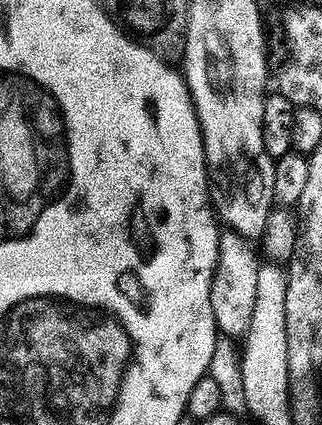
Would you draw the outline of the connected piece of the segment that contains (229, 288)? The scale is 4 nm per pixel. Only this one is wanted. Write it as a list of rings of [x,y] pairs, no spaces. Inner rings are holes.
[[[234,230],[220,233],[218,244],[218,266],[215,267],[213,282],[210,286],[210,301],[213,307],[216,329],[226,337],[241,338],[246,335],[249,323],[252,322],[254,303],[257,298],[257,270],[261,267],[258,253],[251,248],[252,244]]]

